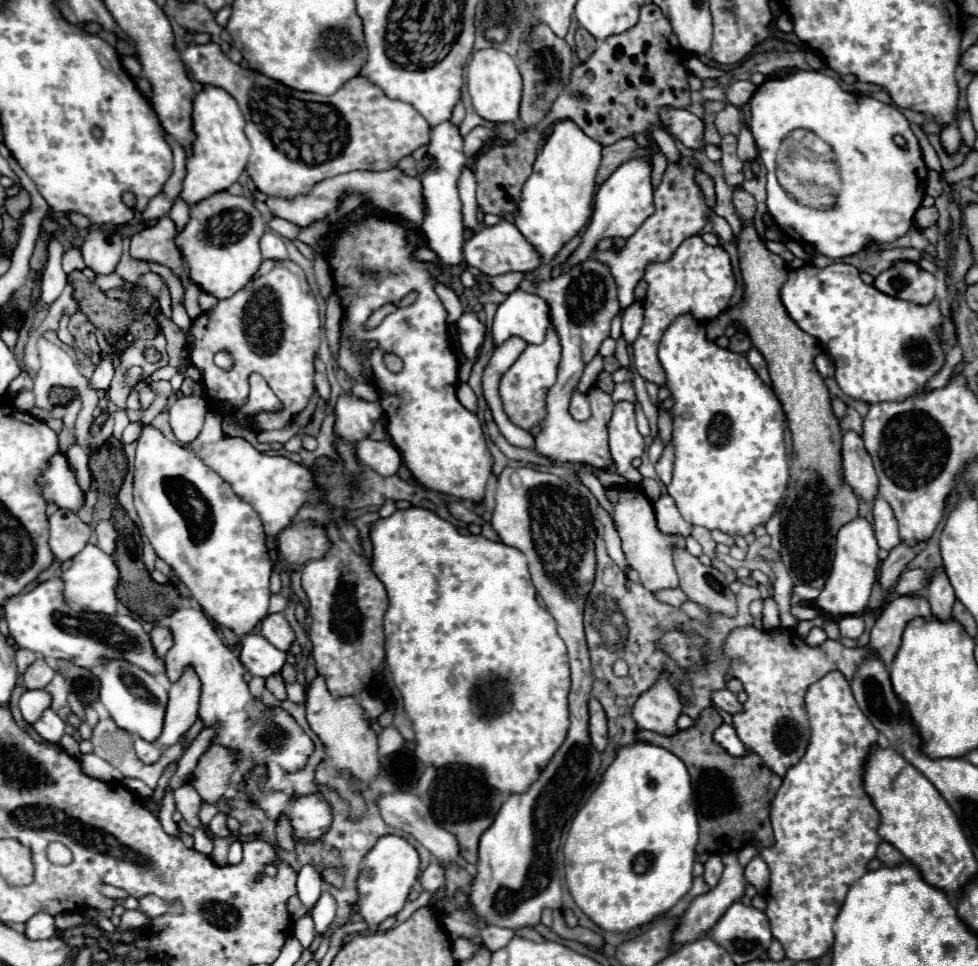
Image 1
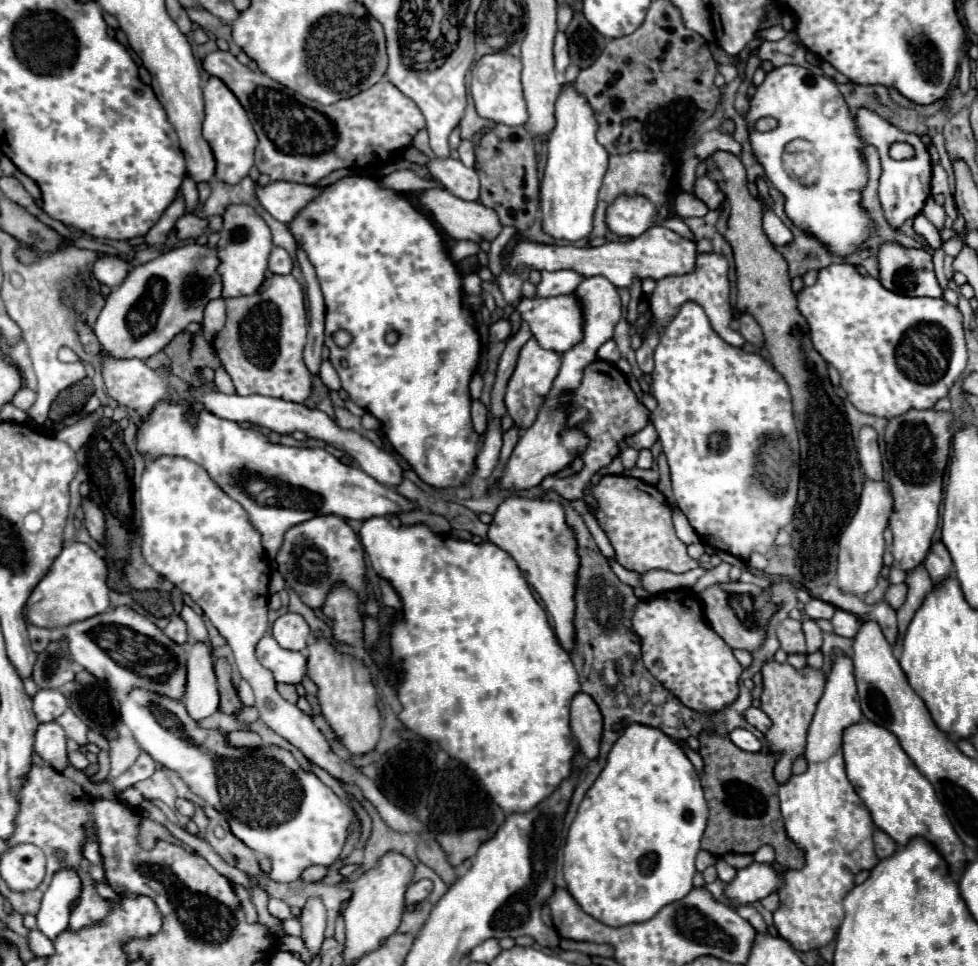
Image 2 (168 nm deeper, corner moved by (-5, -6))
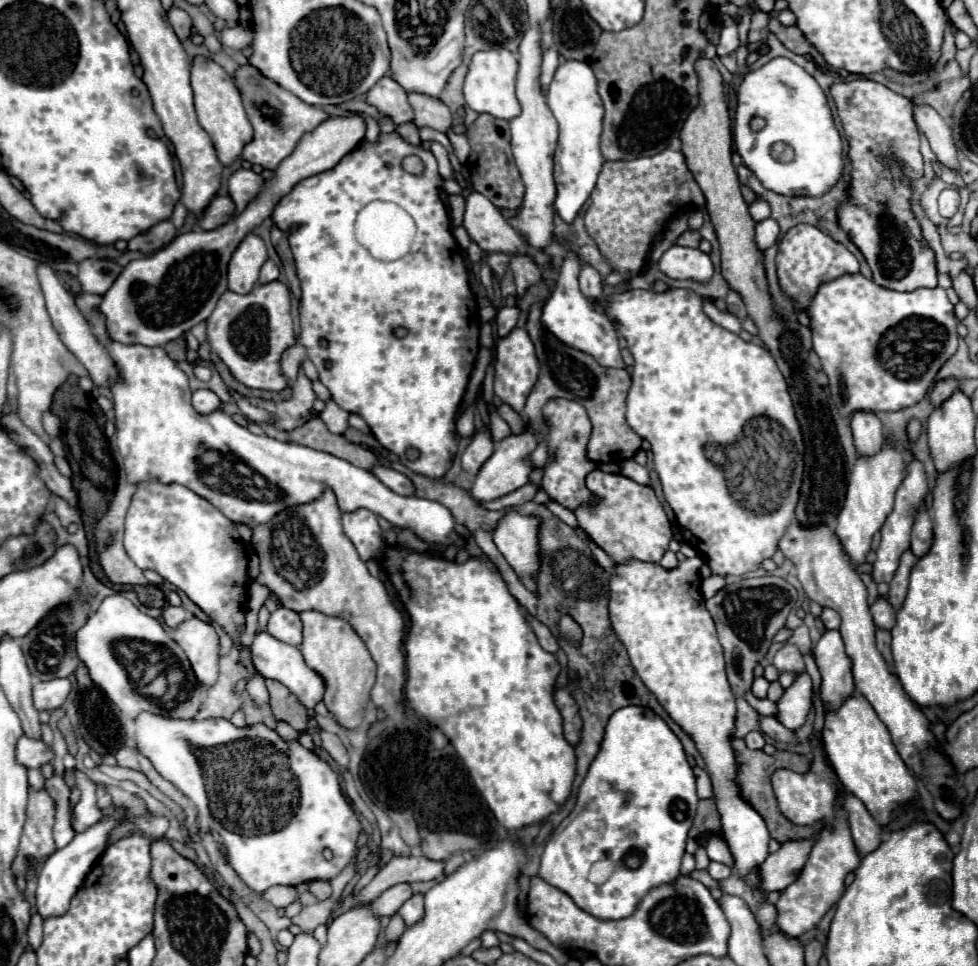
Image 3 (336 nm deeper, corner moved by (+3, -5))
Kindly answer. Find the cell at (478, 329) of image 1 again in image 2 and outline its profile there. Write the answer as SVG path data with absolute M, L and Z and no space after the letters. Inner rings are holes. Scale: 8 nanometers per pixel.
M500 319L490 325L490 339L492 341L506 341L512 335L512 321Z

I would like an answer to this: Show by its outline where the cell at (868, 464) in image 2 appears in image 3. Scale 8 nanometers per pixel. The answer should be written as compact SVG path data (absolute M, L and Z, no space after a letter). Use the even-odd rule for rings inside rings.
M856 412L852 418L852 436L858 456L870 458L882 450L882 424L872 412Z

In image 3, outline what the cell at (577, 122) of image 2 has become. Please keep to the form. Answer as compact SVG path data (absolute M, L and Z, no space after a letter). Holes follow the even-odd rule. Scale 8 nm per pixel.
M578 60L562 62L554 74L546 98L554 118L558 120L560 130L558 146L554 152L554 182L556 182L554 210L566 224L572 224L582 204L588 200L596 184L596 176L604 164L604 156L600 154L604 108L596 92L596 78L590 64Z

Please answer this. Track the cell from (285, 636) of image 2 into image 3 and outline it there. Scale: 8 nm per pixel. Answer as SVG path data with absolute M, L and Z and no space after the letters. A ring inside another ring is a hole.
M278 606L278 610L270 614L266 632L272 634L274 638L278 638L280 642L286 642L286 644L292 644L292 646L302 644L300 616L294 610L284 608L284 606Z

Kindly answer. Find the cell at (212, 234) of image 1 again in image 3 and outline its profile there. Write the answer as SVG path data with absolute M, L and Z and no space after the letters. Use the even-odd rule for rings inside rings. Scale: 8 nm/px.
M252 232L246 234L228 264L228 290L236 294L248 294L258 282L258 272L266 258L268 254L262 238Z

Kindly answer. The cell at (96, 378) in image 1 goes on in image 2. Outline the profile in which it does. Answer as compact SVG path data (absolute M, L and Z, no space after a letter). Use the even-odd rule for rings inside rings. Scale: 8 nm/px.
M196 243L166 251L160 257L144 265L136 265L128 273L124 283L112 289L112 293L106 297L106 305L96 319L94 333L104 349L102 353L112 355L112 357L122 357L122 359L138 357L144 361L156 355L158 351L162 351L190 323L202 323L206 303L212 299L218 299L222 293L222 281L220 281L218 267L220 267L218 249L208 249L206 245L196 245Z

